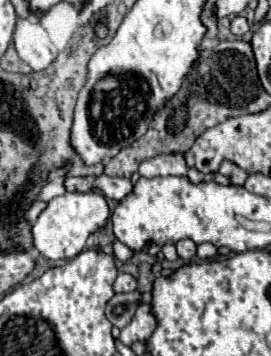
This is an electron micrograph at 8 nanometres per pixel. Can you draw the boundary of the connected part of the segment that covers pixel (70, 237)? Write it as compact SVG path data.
M94 190L66 192L58 198L52 198L46 210L34 222L32 226L34 246L48 260L72 260L84 250L88 236L102 230L108 224L108 220L110 220L110 208L104 194L94 192Z

